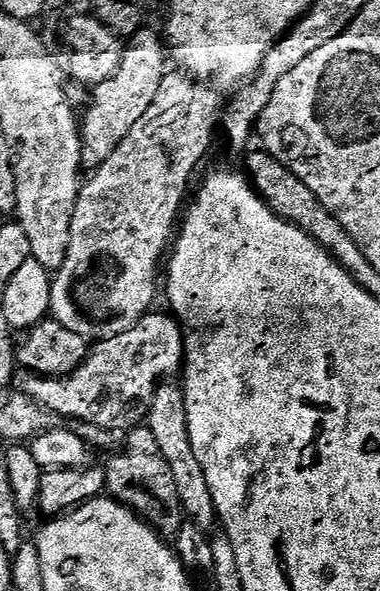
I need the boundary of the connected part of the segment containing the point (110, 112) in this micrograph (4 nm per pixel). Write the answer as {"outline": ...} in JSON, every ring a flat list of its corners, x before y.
{"outline":[[144,28,126,39,117,72,109,76,109,80,93,87,82,111,84,114,81,114,81,158,86,165,88,162,91,168,98,167,119,147,121,140,129,136,133,124,145,116,149,104,153,104,153,96,157,96,157,88,161,88,161,80,168,73,167,62,169,66,169,50,160,31,158,34,155,30]]}

